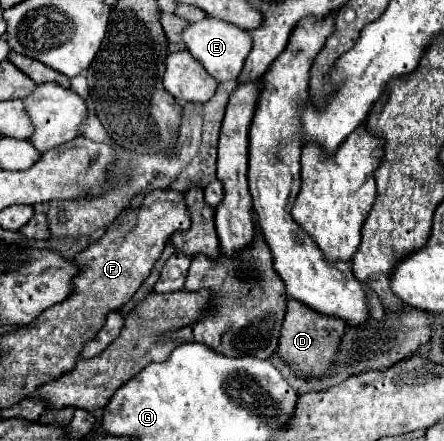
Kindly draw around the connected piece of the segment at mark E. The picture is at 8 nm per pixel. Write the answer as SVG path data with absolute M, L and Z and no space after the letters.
M206 17L198 23L188 23L188 27L184 27L184 31L182 31L182 41L184 41L186 49L192 53L192 57L198 59L204 65L204 69L208 71L208 75L212 75L218 83L232 81L240 75L242 63L248 57L250 47L252 47L248 31L244 31L232 23L214 19L214 17Z

